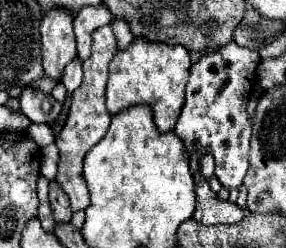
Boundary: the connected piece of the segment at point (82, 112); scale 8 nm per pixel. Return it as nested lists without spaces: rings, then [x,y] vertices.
[[[102,26],[92,34],[92,56],[82,64],[84,70],[84,78],[78,90],[72,92],[72,104],[70,104],[70,112],[68,112],[68,120],[62,128],[62,132],[56,138],[56,146],[60,150],[60,162],[58,162],[58,174],[56,174],[56,182],[60,184],[60,188],[68,194],[70,200],[70,208],[76,210],[86,210],[88,208],[88,188],[82,176],[82,162],[86,152],[98,144],[108,126],[110,126],[110,114],[106,112],[106,100],[104,100],[104,90],[106,90],[106,82],[108,82],[108,64],[116,54],[116,38],[112,32],[112,26]]]

